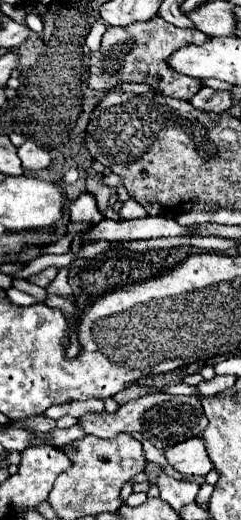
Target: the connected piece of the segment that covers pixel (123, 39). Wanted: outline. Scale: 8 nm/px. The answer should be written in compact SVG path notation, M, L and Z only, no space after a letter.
M155 17L145 23L135 23L127 27L115 27L107 29L101 41L101 49L91 53L89 61L89 87L97 91L115 89L121 81L133 81L133 83L147 83L159 89L163 95L175 97L175 99L189 99L195 91L201 89L199 81L193 77L183 77L171 69L167 69L165 59L171 55L171 51L179 49L181 45L201 45L209 41L205 33L199 29L179 29L161 17Z

